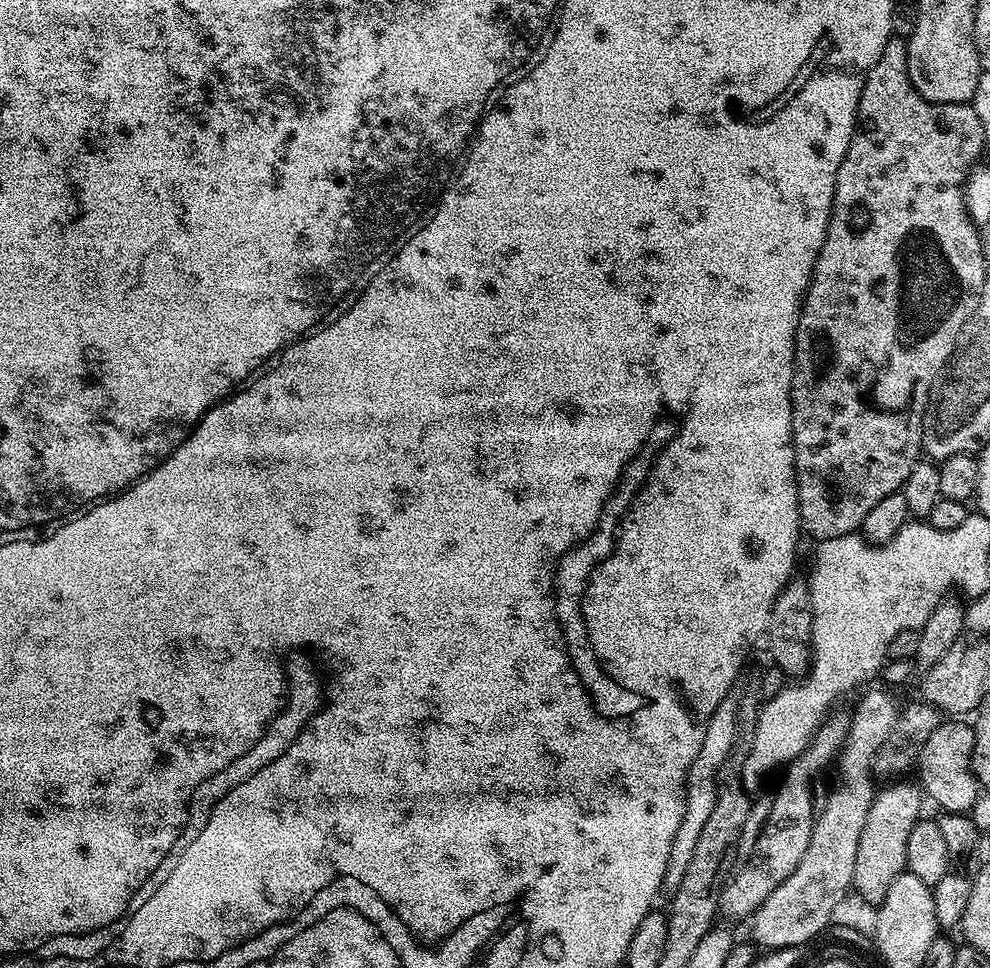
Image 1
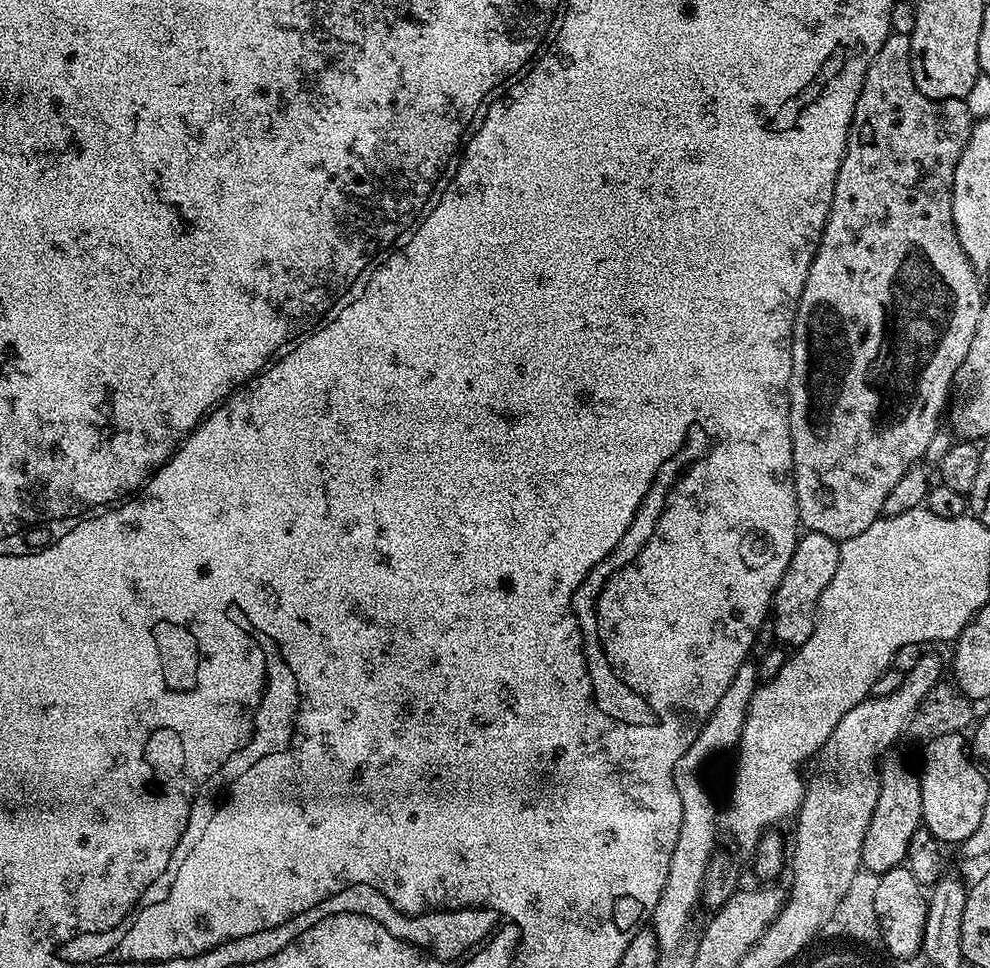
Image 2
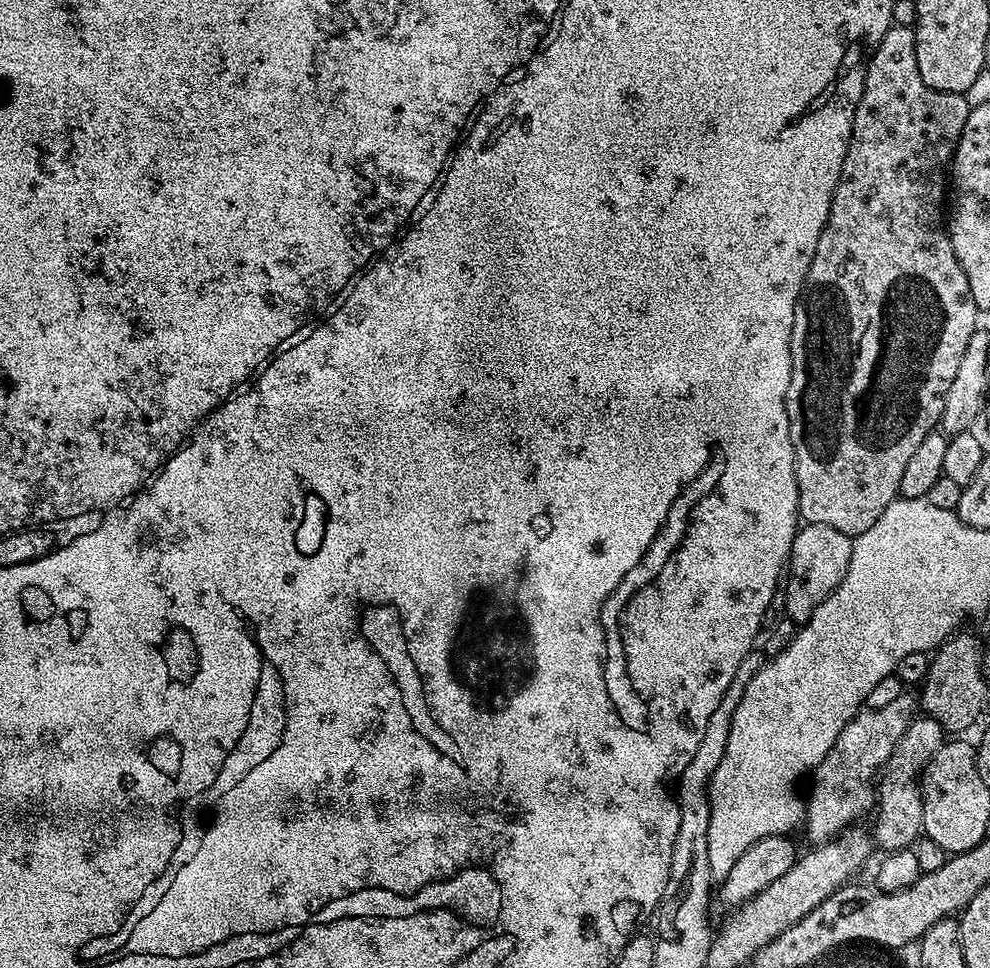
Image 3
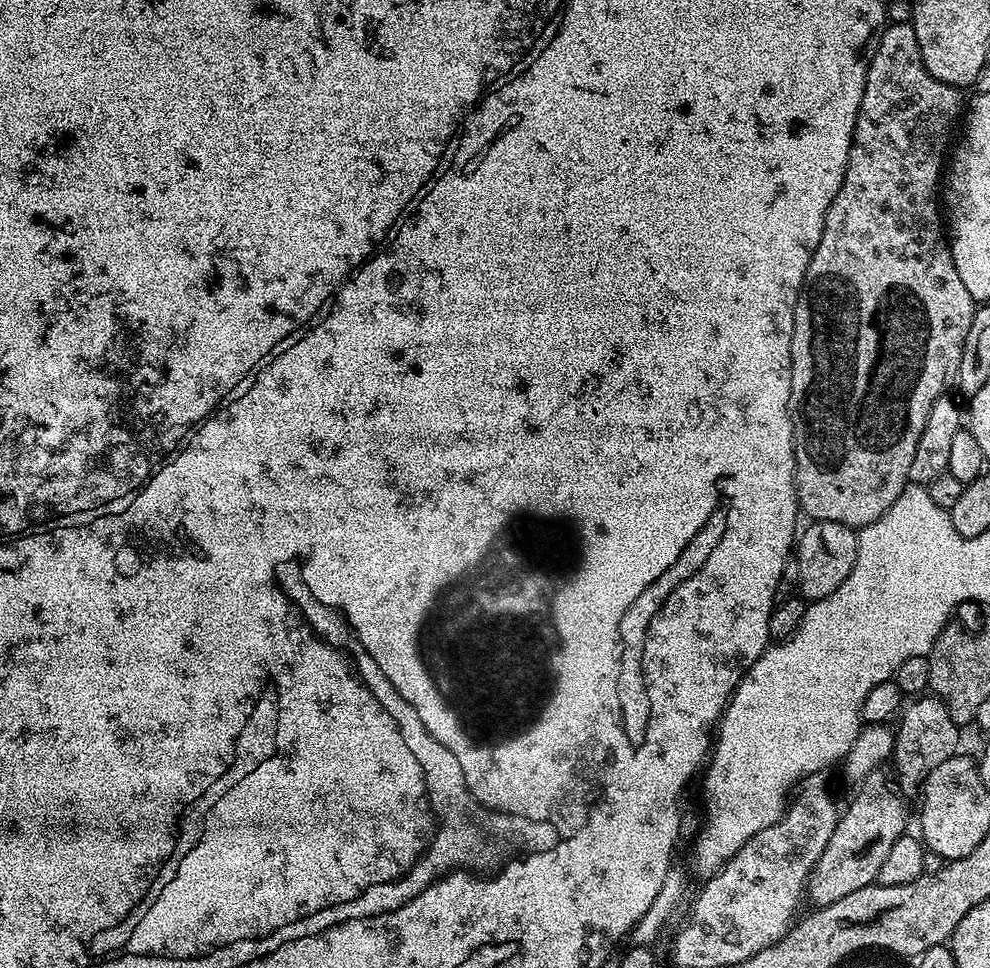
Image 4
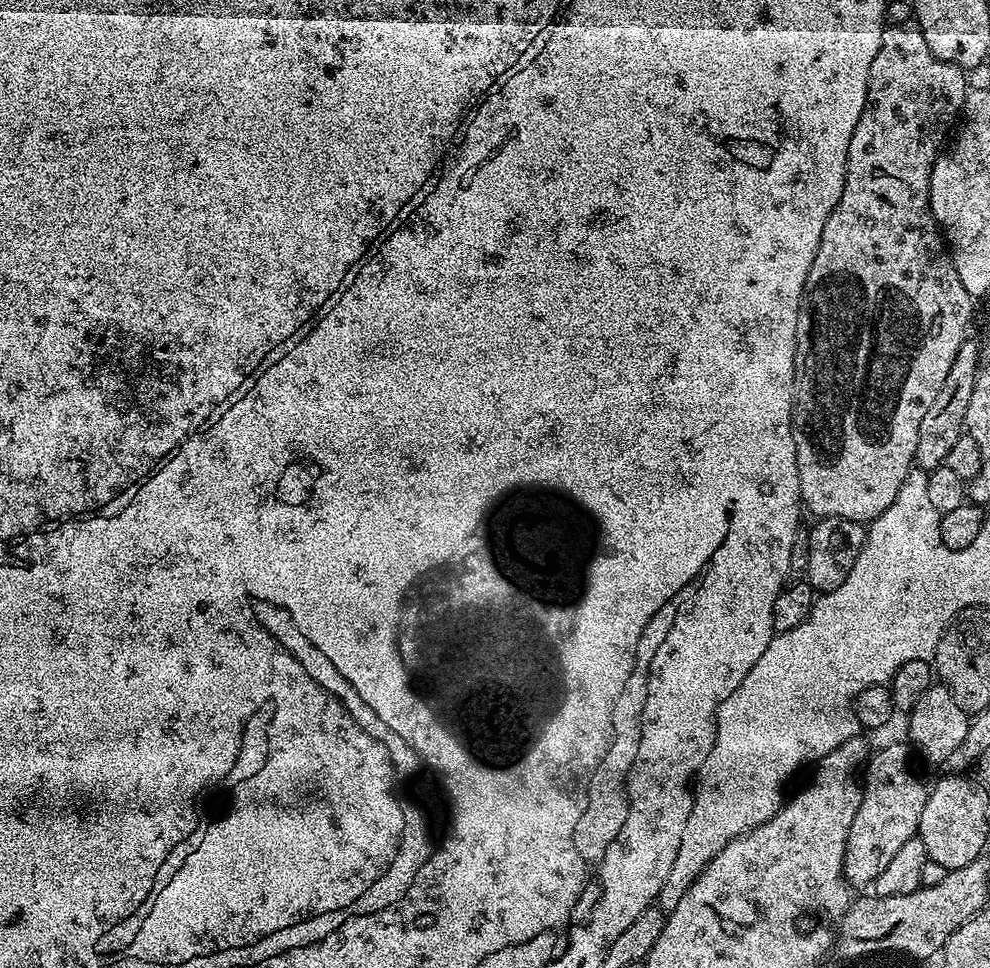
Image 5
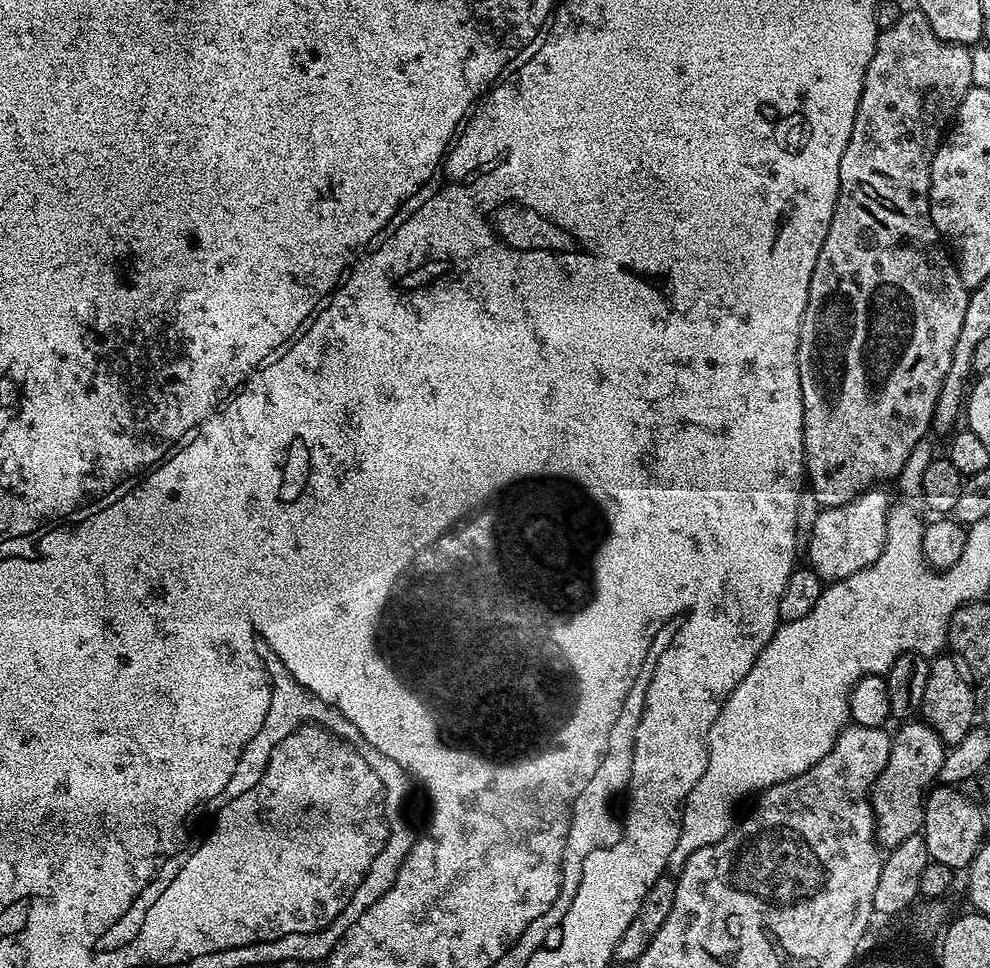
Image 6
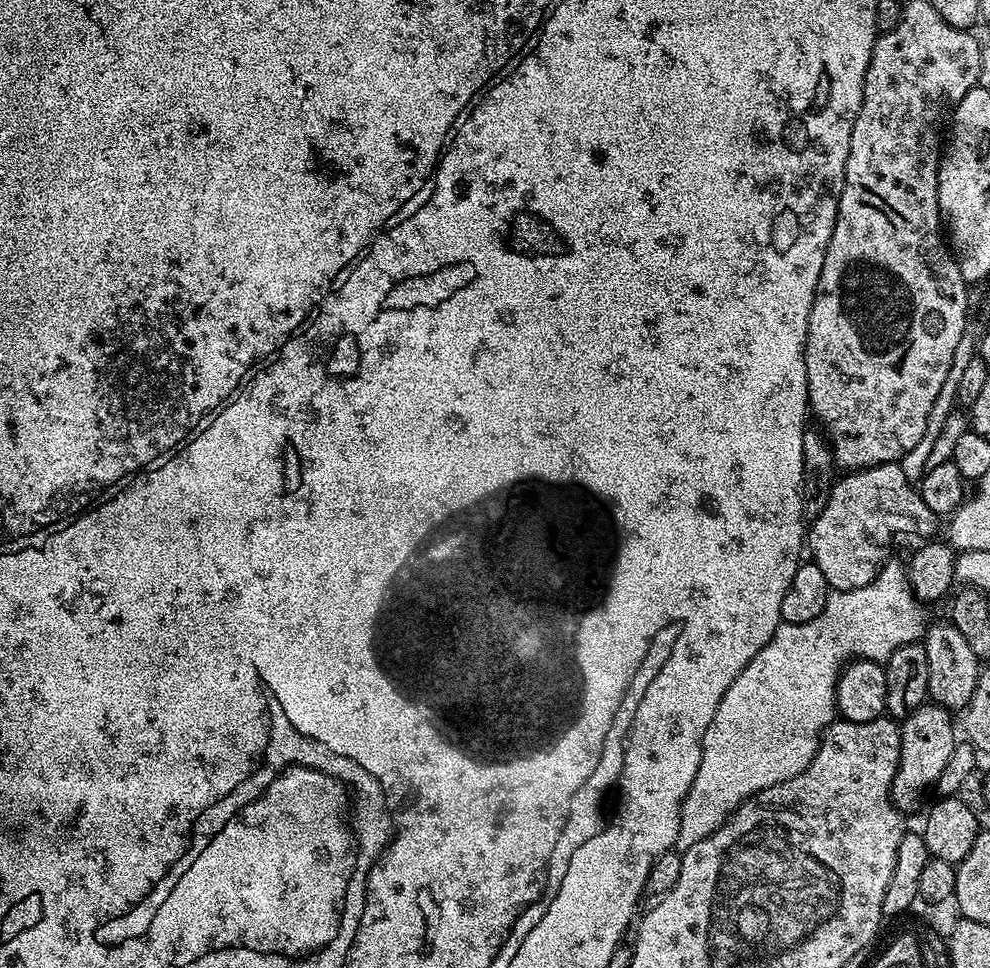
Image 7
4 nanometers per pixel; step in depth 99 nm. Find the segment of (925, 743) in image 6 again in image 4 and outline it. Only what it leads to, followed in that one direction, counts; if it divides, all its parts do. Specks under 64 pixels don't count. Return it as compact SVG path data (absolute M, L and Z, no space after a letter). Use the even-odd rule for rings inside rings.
M874 771L865 780L859 781L857 788L860 789L852 805L843 809L839 822L834 826L834 834L830 834L830 842L826 842L826 850L822 850L822 858L818 858L806 889L807 899L812 899L816 908L825 908L827 904L838 902L838 898L846 898L846 894L854 894L854 890L875 884L886 854L890 854L894 842L905 835L907 828L904 827L908 824L905 797L882 773Z

